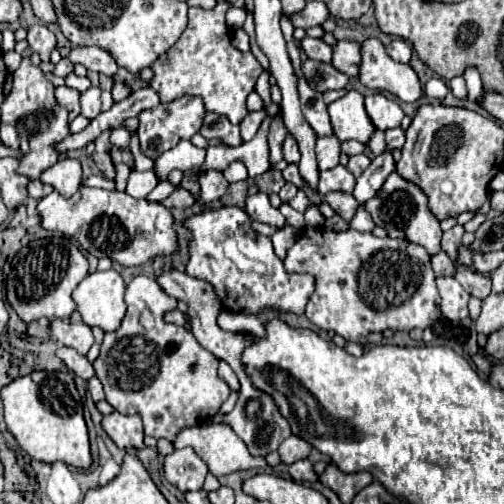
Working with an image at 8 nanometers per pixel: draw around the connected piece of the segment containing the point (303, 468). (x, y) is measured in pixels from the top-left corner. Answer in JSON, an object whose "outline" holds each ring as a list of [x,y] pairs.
{"outline":[[[301,459],[301,461],[295,461],[293,465],[289,465],[289,475],[295,481],[315,481],[313,467],[311,467],[311,463],[307,459]]]}

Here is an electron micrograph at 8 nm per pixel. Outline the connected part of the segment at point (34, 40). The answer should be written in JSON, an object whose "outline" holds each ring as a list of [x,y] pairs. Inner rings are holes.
{"outline":[[[45,25],[29,27],[27,41],[33,47],[33,51],[41,55],[41,61],[49,61],[49,53],[55,49],[55,35]]]}

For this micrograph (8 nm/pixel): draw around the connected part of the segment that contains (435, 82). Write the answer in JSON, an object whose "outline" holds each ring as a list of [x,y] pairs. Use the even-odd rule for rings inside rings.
{"outline":[[[433,77],[433,79],[429,79],[427,83],[425,83],[425,95],[427,97],[433,97],[433,99],[443,99],[445,95],[447,95],[447,85],[445,85],[445,81],[443,79],[439,79],[439,77]]]}

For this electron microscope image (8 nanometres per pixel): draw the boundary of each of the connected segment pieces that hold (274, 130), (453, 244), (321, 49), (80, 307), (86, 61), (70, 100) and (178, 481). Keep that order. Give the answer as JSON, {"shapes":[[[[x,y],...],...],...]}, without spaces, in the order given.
{"shapes":[[[[275,117],[275,121],[271,123],[271,129],[269,129],[269,149],[271,149],[271,161],[273,163],[279,163],[283,159],[281,145],[283,145],[285,135],[287,135],[287,129],[283,127],[281,119]]],[[[455,225],[453,229],[449,229],[449,231],[443,233],[441,247],[443,247],[443,251],[445,251],[449,257],[453,257],[453,259],[457,257],[457,247],[461,245],[461,237],[463,237],[463,233],[465,233],[463,225]]],[[[305,37],[301,41],[301,49],[307,53],[309,59],[317,59],[317,61],[325,61],[325,63],[331,61],[331,47],[327,43],[323,43],[321,39]]],[[[109,271],[89,273],[73,291],[77,311],[83,317],[83,323],[97,325],[103,331],[115,331],[125,317],[125,283],[123,277]]],[[[73,47],[69,59],[73,63],[85,65],[89,71],[97,71],[103,75],[113,75],[117,71],[115,59],[99,47]]],[[[67,85],[57,87],[57,89],[55,89],[55,97],[57,97],[57,101],[59,101],[63,107],[67,107],[71,121],[81,113],[81,103],[79,103],[81,93],[79,93],[77,89],[71,89],[71,87],[67,87]]],[[[183,447],[183,449],[175,449],[171,455],[165,457],[163,473],[165,479],[183,493],[197,491],[203,487],[207,465],[191,447]]]]}

